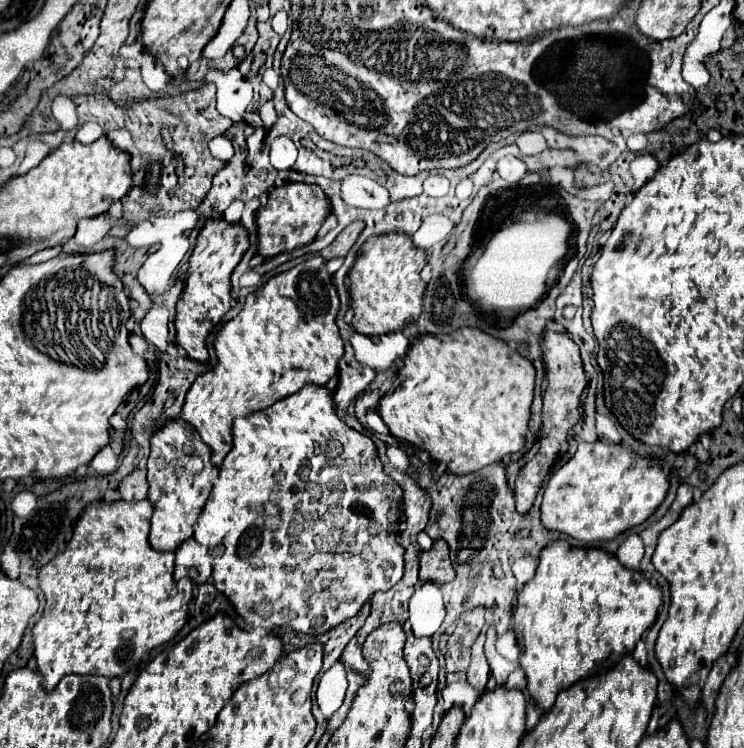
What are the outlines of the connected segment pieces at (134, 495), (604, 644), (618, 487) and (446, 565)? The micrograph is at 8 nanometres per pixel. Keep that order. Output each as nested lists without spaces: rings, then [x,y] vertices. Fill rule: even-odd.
[[[135,468],[119,484],[119,492],[121,492],[123,500],[143,500],[143,498],[147,498],[147,490],[149,490],[149,486],[147,486],[143,468]]]
[[[555,540],[545,546],[539,554],[539,566],[523,590],[517,594],[517,606],[511,614],[513,632],[521,648],[519,664],[527,676],[527,690],[531,698],[549,710],[555,704],[557,694],[579,682],[581,678],[599,674],[603,660],[617,654],[623,656],[631,652],[637,640],[649,630],[661,606],[663,590],[653,586],[643,572],[627,570],[615,562],[615,556],[601,548],[579,548],[571,546],[567,540]]]
[[[581,442],[573,458],[547,482],[541,522],[547,530],[565,532],[581,542],[613,540],[617,534],[645,522],[665,500],[669,474],[657,458],[645,458],[621,444]]]
[[[441,538],[435,540],[429,552],[421,552],[419,580],[435,582],[435,584],[445,584],[445,582],[455,580],[455,568],[449,560],[447,542],[443,542]]]

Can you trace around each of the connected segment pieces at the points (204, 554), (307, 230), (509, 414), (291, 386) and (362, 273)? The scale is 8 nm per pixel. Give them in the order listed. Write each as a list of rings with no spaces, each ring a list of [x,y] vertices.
[[[189,538],[187,542],[183,542],[183,546],[179,546],[175,550],[175,554],[177,554],[177,558],[175,558],[175,578],[177,580],[183,576],[189,576],[189,578],[193,578],[193,582],[201,584],[211,578],[215,556],[209,552],[207,544],[199,542],[195,538]]]
[[[287,182],[269,190],[267,206],[257,212],[257,234],[259,234],[259,254],[277,256],[281,252],[291,252],[315,240],[323,220],[329,214],[329,200],[317,184]]]
[[[459,328],[439,336],[423,334],[413,340],[403,364],[405,366],[397,372],[393,386],[379,402],[379,416],[395,438],[427,450],[433,460],[445,462],[453,474],[477,472],[487,464],[501,462],[507,454],[519,452],[525,446],[535,368],[503,340],[479,328]]]
[[[311,256],[295,268],[269,278],[259,290],[251,292],[243,304],[243,310],[227,322],[215,338],[217,366],[205,374],[199,374],[187,392],[181,418],[197,428],[203,442],[213,448],[213,464],[221,466],[223,458],[231,450],[231,424],[237,416],[245,416],[271,406],[273,402],[295,394],[305,384],[327,384],[337,374],[337,362],[343,356],[343,340],[335,324],[339,312],[337,288],[331,274],[325,268],[321,256]]]
[[[383,234],[369,238],[351,272],[351,288],[349,294],[353,298],[353,328],[363,336],[381,336],[391,334],[407,324],[415,322],[423,310],[423,294],[425,282],[421,280],[419,272],[427,264],[427,254],[413,246],[411,238],[405,234]]]

